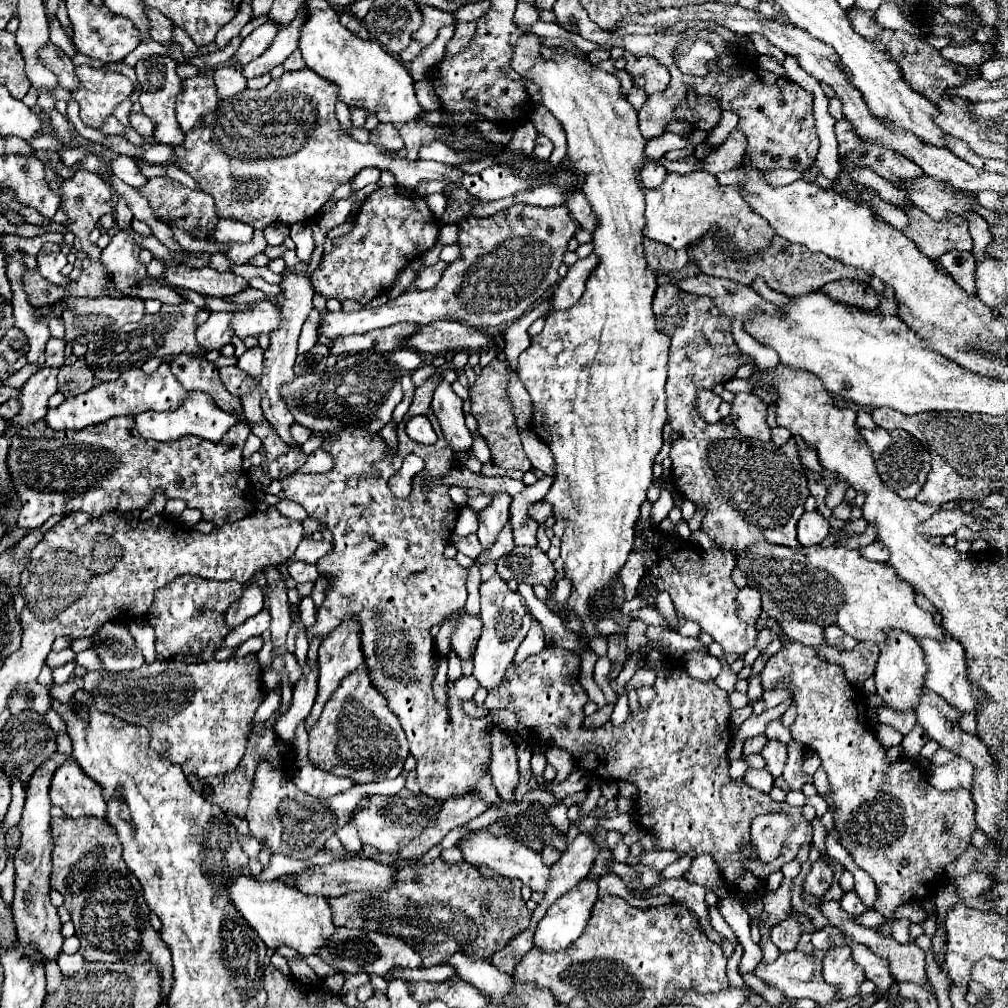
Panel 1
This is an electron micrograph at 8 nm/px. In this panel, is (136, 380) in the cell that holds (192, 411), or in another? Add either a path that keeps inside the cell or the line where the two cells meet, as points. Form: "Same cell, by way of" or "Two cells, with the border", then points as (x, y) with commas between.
Two cells, with the border (133, 417), (141, 412), (147, 412), (147, 410), (154, 410), (155, 412), (176, 410), (179, 406), (183, 405), (185, 398), (188, 397), (188, 391)

